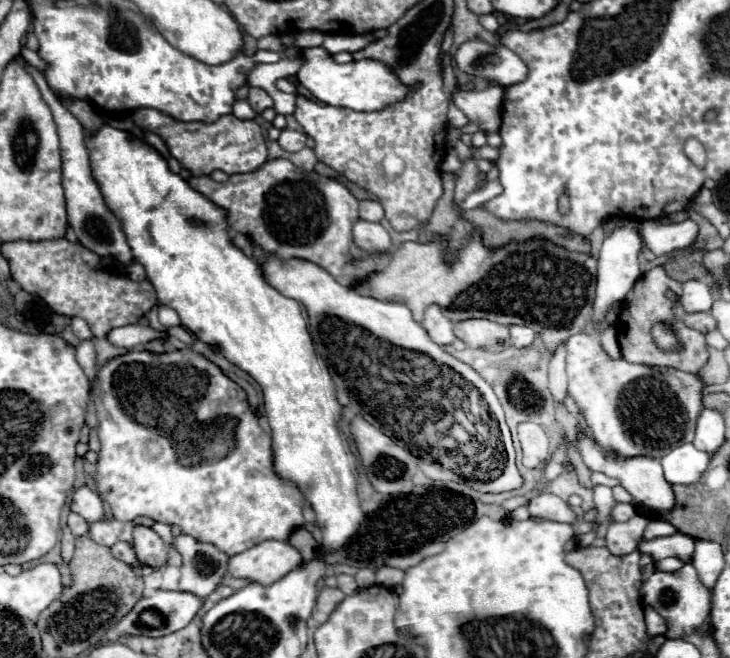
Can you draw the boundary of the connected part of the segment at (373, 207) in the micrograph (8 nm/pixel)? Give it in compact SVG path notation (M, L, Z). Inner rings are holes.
M360 201L360 217L378 223L384 217L384 209L378 201Z

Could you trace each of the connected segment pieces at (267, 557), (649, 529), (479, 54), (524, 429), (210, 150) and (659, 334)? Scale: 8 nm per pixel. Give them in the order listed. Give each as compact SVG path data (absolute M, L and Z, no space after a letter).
M262 541L238 555L232 555L228 559L228 575L244 577L260 585L272 585L278 579L282 579L286 573L296 569L300 563L302 563L302 555L288 541Z
M652 519L652 521L646 525L644 537L646 537L646 539L654 539L656 535L674 535L674 533L676 533L676 527L672 527L670 523L660 521L660 519Z
M482 39L464 41L454 53L454 61L462 73L486 79L500 87L516 85L528 75L528 67L514 51L500 43L490 45Z
M524 421L518 425L518 441L522 445L522 463L528 469L538 469L550 459L550 441L544 429L536 423Z
M138 109L132 113L132 121L144 131L152 131L160 135L166 141L168 151L194 177L210 175L214 169L220 169L228 175L248 173L258 169L268 159L266 141L262 137L260 127L254 121L242 121L236 119L234 115L224 115L218 121L206 125L206 123L180 123L168 115L160 115L154 109Z
M662 323L654 325L652 335L654 335L656 343L658 343L662 349L666 349L666 351L674 351L674 349L678 349L678 339L670 333L670 329L668 329L666 325L662 325Z

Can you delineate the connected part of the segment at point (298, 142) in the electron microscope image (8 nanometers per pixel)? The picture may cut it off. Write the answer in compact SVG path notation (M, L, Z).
M282 129L280 137L278 137L278 143L284 151L288 153L296 153L300 149L306 147L306 135L302 131L290 131L290 129Z

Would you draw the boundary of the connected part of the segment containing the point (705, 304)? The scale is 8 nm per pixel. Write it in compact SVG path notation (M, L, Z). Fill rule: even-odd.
M690 279L682 283L682 297L680 303L684 307L686 313L698 313L698 311L708 311L712 307L714 301L714 293L710 289L708 283L698 281L698 279Z

